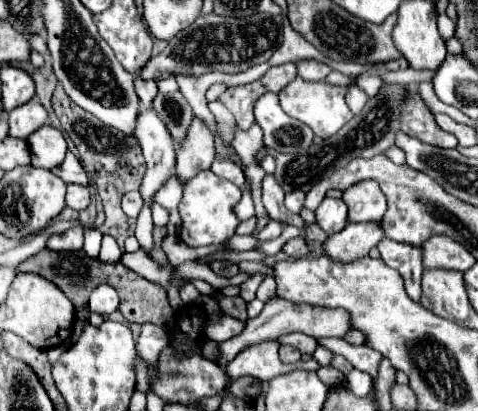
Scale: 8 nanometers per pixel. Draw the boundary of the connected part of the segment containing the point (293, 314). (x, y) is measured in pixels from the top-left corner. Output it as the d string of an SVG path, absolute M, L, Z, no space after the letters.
M273 298L271 302L265 304L263 312L257 316L257 318L249 318L245 322L245 330L227 340L227 342L221 342L219 344L219 356L215 360L217 366L225 368L241 350L253 346L253 344L259 344L259 342L265 342L265 340L275 340L283 334L291 334L291 332L303 332L307 336L313 336L313 338L327 338L327 336L335 336L335 338L343 338L347 334L347 330L351 328L349 324L349 314L341 308L313 308L309 304L293 304L293 302L287 302L287 300L281 300L281 298Z

